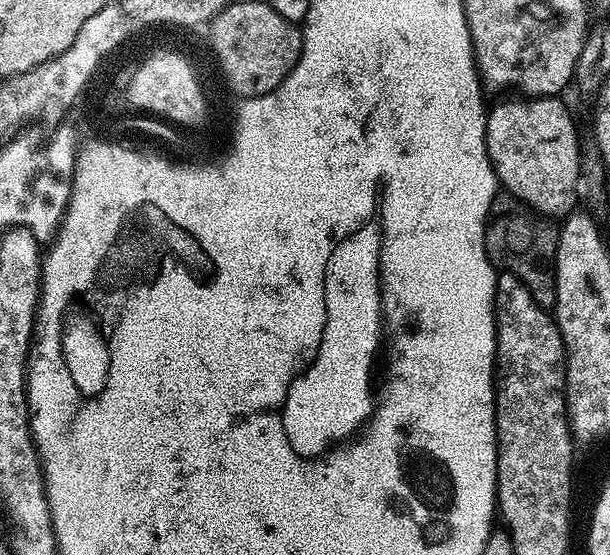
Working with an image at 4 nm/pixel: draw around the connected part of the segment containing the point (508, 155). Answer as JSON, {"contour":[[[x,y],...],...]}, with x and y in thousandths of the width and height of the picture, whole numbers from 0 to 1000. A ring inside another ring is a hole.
{"contour":[[[851,173],[846,184],[805,191],[798,207],[798,279],[816,333],[859,371],[898,396],[921,396],[944,377],[943,341],[952,308],[949,241],[930,191],[916,173]]]}

